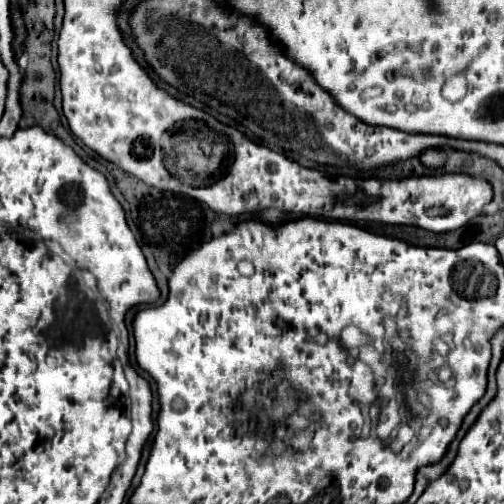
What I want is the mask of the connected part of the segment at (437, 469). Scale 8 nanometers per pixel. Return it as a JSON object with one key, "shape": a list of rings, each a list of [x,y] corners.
{"shape":[[[443,459],[441,463],[437,465],[431,465],[431,467],[423,467],[417,475],[417,483],[415,483],[415,493],[413,493],[413,499],[417,503],[417,499],[421,497],[421,491],[427,489],[429,481],[435,481],[437,477],[441,477],[441,473],[445,473],[445,469],[449,467],[449,463],[453,463],[453,459]]]}

